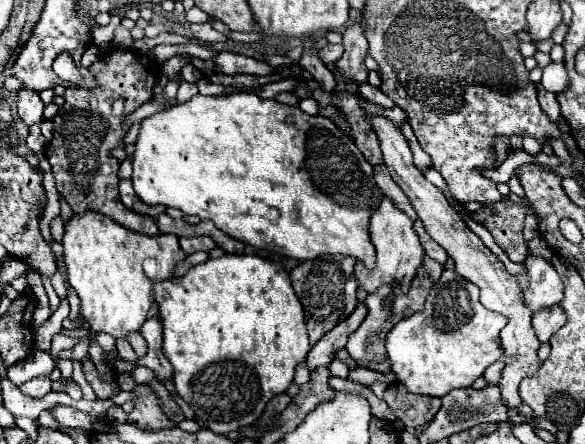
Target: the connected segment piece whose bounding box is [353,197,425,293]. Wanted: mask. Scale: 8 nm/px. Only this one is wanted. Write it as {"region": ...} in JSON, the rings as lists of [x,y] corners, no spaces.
{"region":[[[387,197],[381,201],[377,213],[371,217],[371,225],[369,225],[369,235],[371,235],[371,243],[375,245],[377,249],[377,265],[375,269],[367,271],[363,267],[363,263],[357,263],[355,265],[355,279],[359,283],[359,287],[367,293],[375,293],[381,285],[389,285],[389,283],[401,283],[403,287],[403,293],[409,291],[409,285],[415,277],[415,271],[417,267],[421,265],[421,259],[425,255],[419,239],[417,239],[417,233],[413,231],[413,221],[403,213],[399,211]]]}

